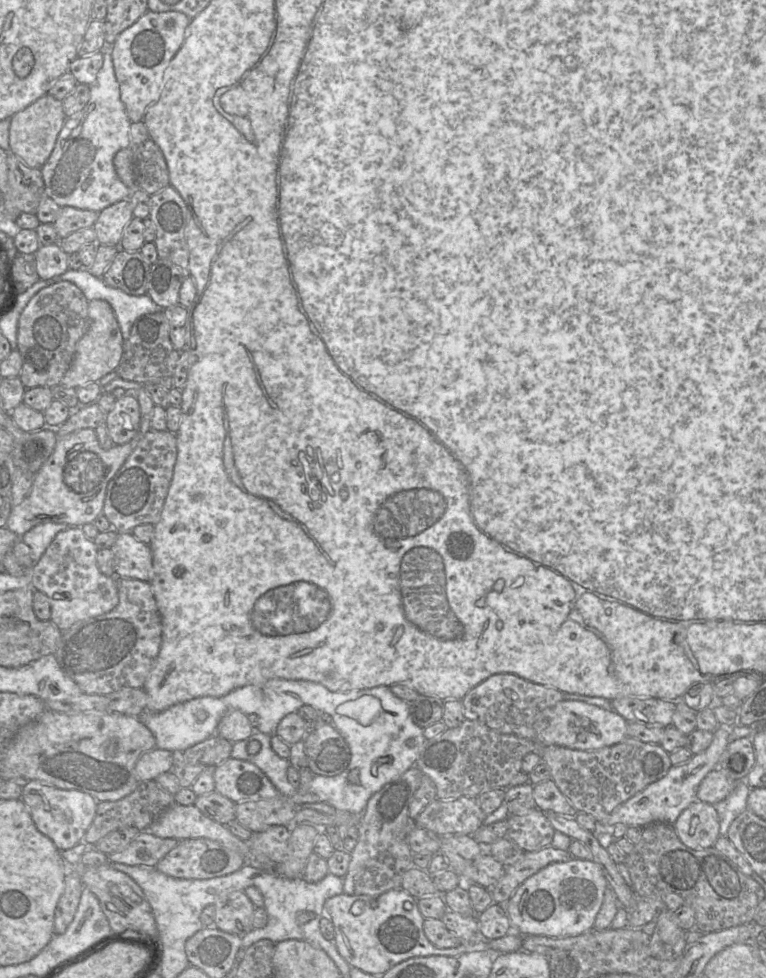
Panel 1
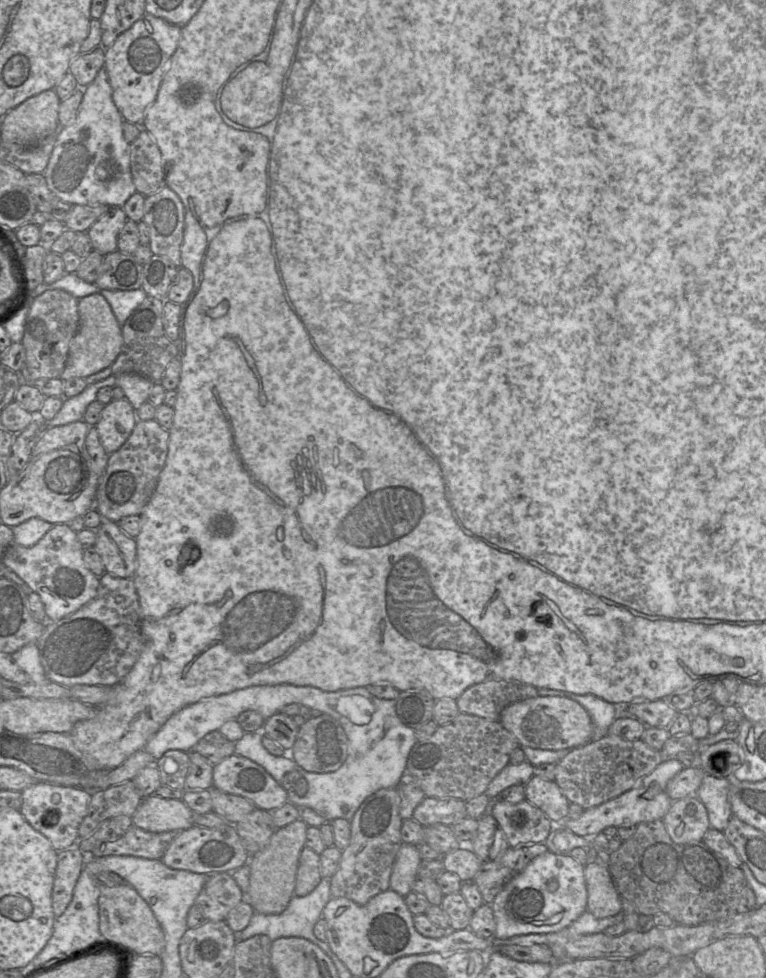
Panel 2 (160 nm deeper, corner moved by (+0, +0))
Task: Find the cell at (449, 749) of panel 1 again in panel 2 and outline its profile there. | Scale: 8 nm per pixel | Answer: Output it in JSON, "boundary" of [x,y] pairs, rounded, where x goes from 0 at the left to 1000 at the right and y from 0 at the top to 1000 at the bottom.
{"boundary":[[[599,729],[591,737],[572,742],[557,756],[537,765],[530,789],[535,790],[561,816],[598,816],[610,820],[633,812],[645,794],[664,781],[666,772],[679,762],[651,736]]]}

